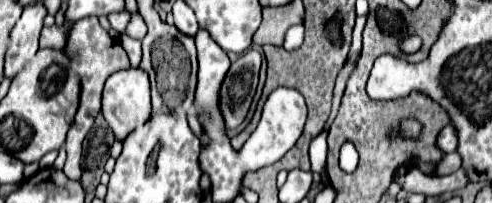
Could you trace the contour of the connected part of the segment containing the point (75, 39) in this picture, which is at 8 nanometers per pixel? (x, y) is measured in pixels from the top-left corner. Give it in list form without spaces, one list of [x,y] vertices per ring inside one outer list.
[[[83,17],[79,19],[69,35],[69,41],[65,45],[65,53],[73,59],[73,69],[79,73],[81,77],[81,99],[79,99],[79,109],[75,115],[75,121],[67,133],[67,163],[63,167],[63,173],[67,175],[67,179],[79,181],[81,179],[81,143],[87,135],[87,131],[91,129],[97,113],[101,111],[101,91],[105,85],[105,79],[121,69],[129,67],[129,57],[125,53],[125,49],[121,47],[121,43],[117,39],[111,39],[109,33],[99,25],[97,17]]]

